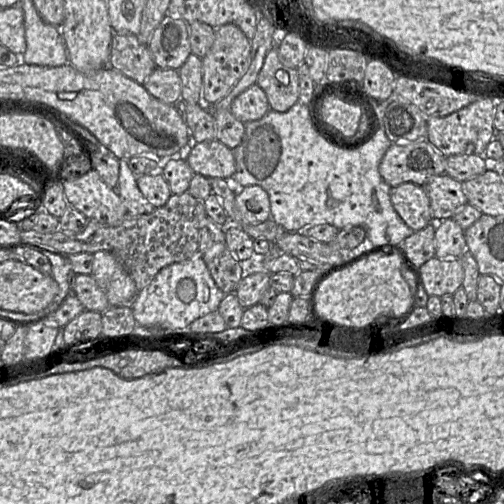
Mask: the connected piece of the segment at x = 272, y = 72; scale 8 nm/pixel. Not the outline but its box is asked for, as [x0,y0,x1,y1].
[256,45,298,112]

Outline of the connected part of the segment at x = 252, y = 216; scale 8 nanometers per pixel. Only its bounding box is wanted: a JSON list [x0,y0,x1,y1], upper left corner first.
[235,185,271,223]

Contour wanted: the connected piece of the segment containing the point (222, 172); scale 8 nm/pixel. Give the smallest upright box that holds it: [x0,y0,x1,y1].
[184,139,236,179]

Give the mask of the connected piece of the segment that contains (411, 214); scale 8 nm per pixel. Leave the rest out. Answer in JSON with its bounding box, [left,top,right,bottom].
[390,183,433,231]

